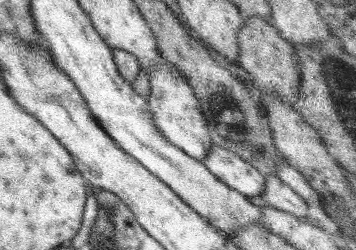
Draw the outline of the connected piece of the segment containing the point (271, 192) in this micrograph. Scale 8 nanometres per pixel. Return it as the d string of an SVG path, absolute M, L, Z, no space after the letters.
M273 175L264 177L265 189L263 189L262 198L270 207L285 213L295 214L298 217L308 218L308 204L297 195L293 188Z

